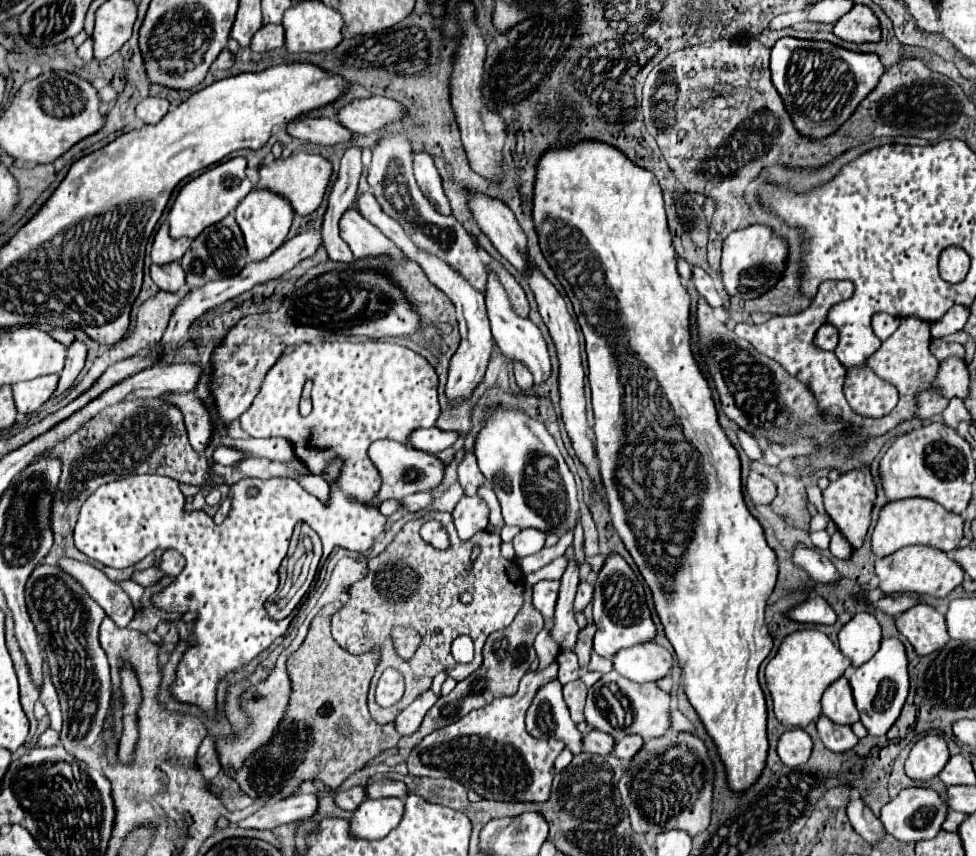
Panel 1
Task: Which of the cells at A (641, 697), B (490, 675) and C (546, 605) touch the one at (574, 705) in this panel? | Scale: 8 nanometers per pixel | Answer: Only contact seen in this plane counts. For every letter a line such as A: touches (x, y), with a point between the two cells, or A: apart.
A: touches (585, 705)
B: apart
C: apart

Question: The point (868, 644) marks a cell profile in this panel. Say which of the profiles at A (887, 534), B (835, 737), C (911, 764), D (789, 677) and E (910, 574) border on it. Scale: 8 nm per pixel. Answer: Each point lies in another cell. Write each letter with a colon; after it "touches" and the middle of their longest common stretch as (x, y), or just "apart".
A: apart
B: apart
C: apart
D: touches (845, 655)
E: apart

